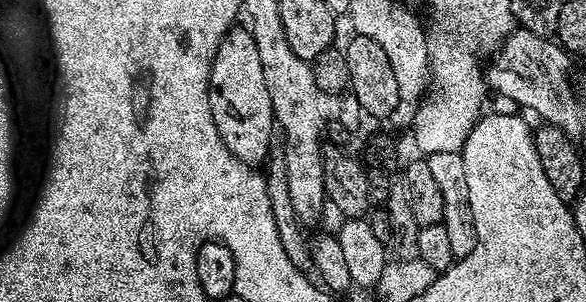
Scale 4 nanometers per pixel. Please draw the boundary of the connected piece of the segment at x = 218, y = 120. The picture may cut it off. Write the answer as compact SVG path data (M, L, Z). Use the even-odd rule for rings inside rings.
M233 26L222 38L216 53L211 56L208 66L208 101L219 143L228 148L230 154L239 163L240 160L244 164L262 163L268 156L270 105L266 90L266 78L262 78L262 62L258 58L258 46L254 46L254 38L247 27Z

